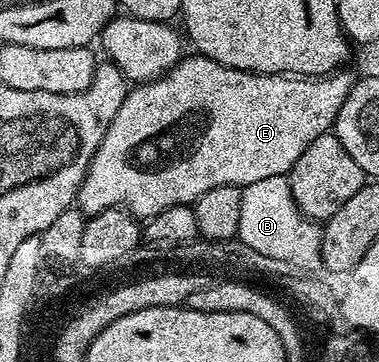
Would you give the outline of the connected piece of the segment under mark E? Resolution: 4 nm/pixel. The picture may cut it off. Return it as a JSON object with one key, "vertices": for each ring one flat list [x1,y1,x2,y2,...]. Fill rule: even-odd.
{"vertices":[[186,56,177,65,171,67,166,74,156,78,154,82,142,82,134,85,126,94,115,120,107,128,99,148,85,174,83,184,75,199,76,209,86,216,92,216,104,210,128,210,138,220,148,220,172,206,188,206,199,200,203,192,211,192,211,188,220,186,246,187,255,184,255,180,267,180,267,176,288,175,289,169,307,152,307,144,319,136,330,133,333,121,339,116,339,108,343,108,343,100,351,92,355,78,348,74,348,69,342,68,328,76,286,76,284,74,253,74,250,70,236,70,230,66,219,64,210,58]]}

